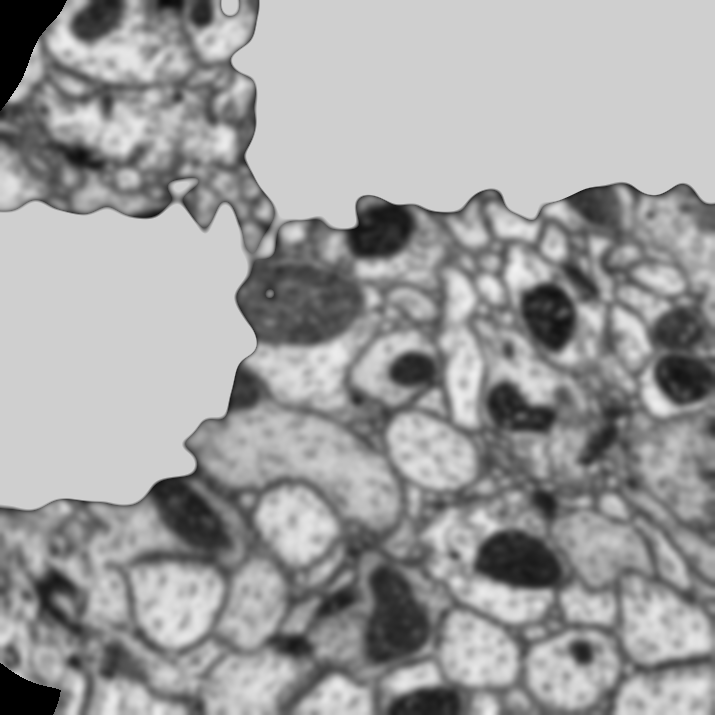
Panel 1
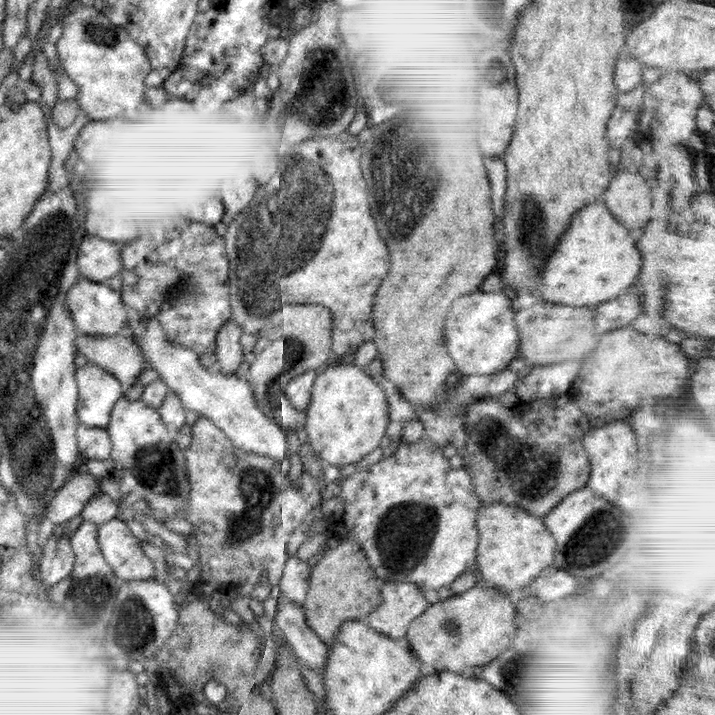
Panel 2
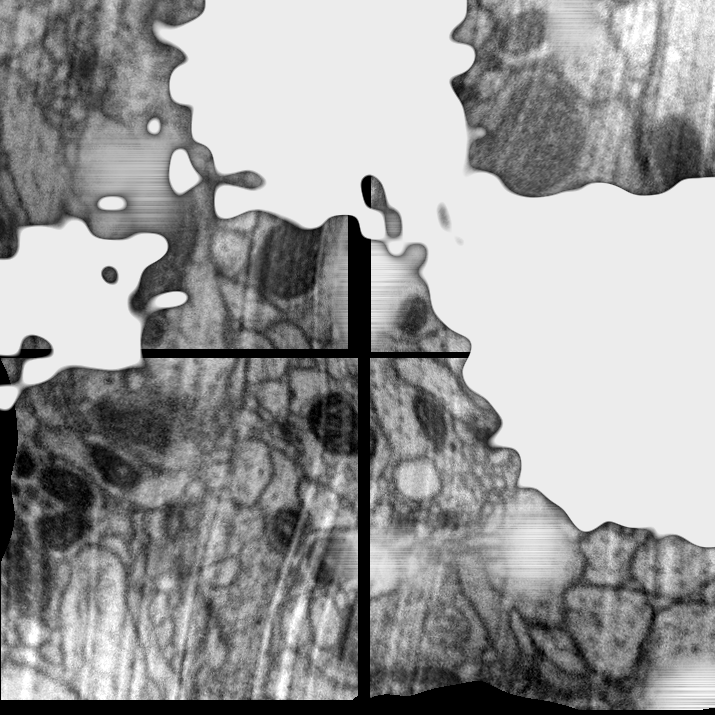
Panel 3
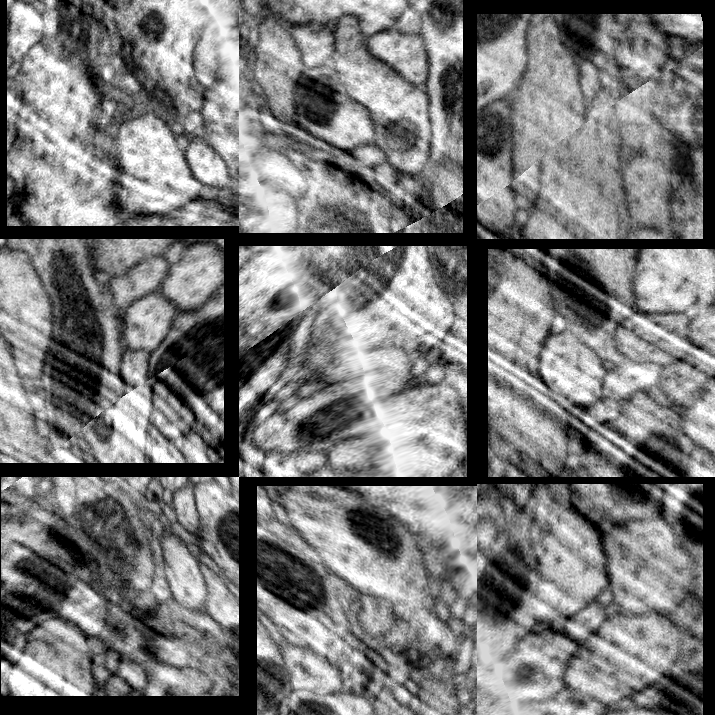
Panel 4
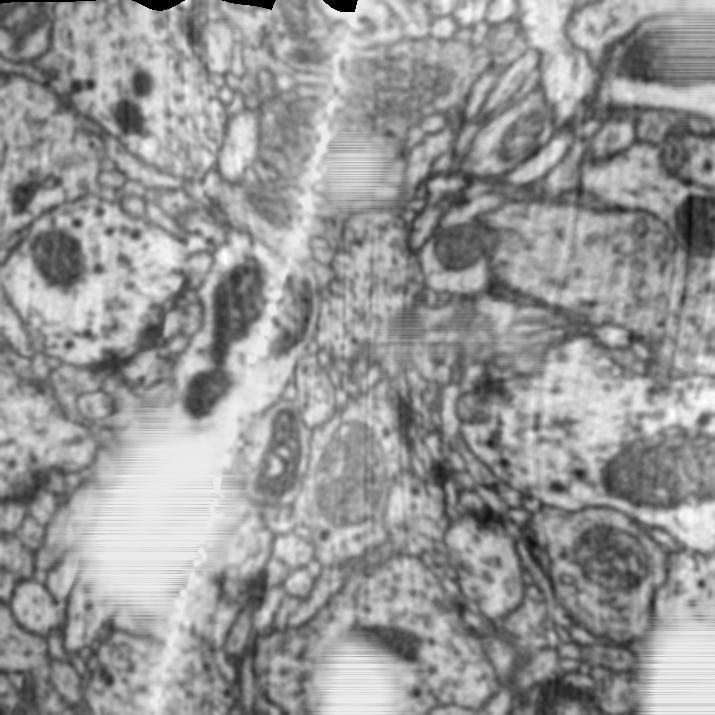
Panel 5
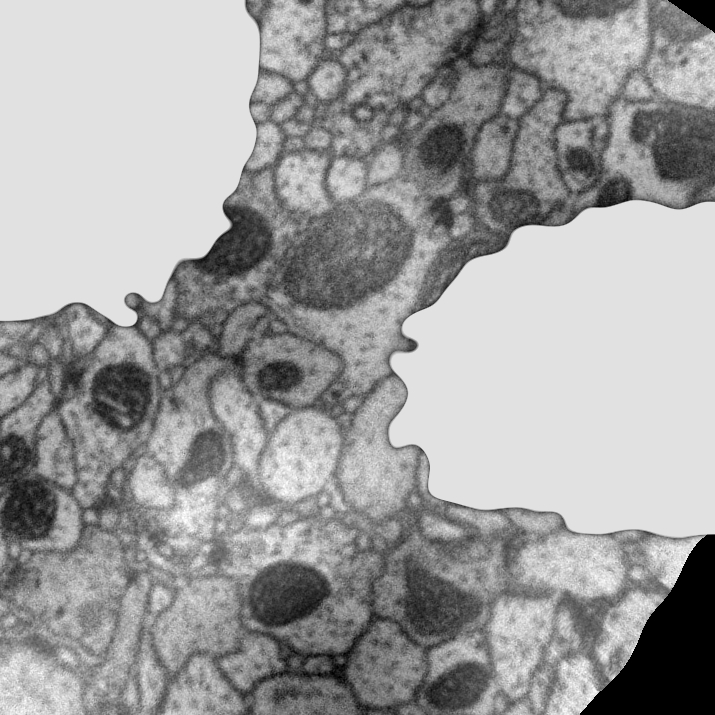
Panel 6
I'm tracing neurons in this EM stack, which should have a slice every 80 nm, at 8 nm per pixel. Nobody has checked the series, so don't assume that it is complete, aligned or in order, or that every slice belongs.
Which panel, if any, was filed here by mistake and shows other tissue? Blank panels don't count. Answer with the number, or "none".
5

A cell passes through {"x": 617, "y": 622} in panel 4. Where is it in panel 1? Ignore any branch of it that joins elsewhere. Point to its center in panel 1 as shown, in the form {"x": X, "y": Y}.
{"x": 572, "y": 674}

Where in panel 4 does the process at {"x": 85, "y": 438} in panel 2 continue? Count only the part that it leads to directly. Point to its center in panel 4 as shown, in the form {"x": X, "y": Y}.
{"x": 186, "y": 513}

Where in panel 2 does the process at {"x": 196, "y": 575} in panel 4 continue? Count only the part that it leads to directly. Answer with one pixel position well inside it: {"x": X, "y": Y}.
{"x": 58, "y": 559}

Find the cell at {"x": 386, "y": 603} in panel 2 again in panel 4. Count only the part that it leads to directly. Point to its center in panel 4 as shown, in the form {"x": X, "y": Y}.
{"x": 538, "y": 662}

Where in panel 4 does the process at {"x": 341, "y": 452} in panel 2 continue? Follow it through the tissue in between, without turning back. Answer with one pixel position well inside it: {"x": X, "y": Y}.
{"x": 415, "y": 428}

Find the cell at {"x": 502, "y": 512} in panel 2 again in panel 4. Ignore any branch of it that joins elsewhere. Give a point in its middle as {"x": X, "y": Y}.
{"x": 647, "y": 567}

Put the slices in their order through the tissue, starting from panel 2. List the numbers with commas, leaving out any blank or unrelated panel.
2, 1, 6, 3, 4

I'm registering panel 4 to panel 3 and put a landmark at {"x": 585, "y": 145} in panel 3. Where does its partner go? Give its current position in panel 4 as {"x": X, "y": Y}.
{"x": 503, "y": 257}

